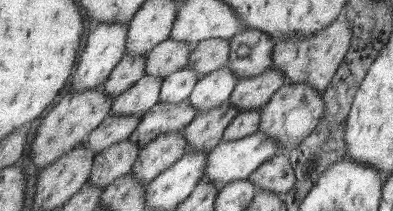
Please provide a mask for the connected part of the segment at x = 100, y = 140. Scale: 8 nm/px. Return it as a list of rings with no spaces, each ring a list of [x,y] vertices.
[[[111,114],[105,121],[91,132],[91,135],[83,143],[86,149],[96,151],[97,154],[105,149],[113,147],[116,143],[121,143],[137,129],[142,115],[122,115]]]

